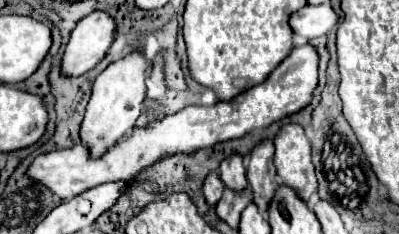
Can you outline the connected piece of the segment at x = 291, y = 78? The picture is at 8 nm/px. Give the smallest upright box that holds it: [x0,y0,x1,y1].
[26,44,318,202]

